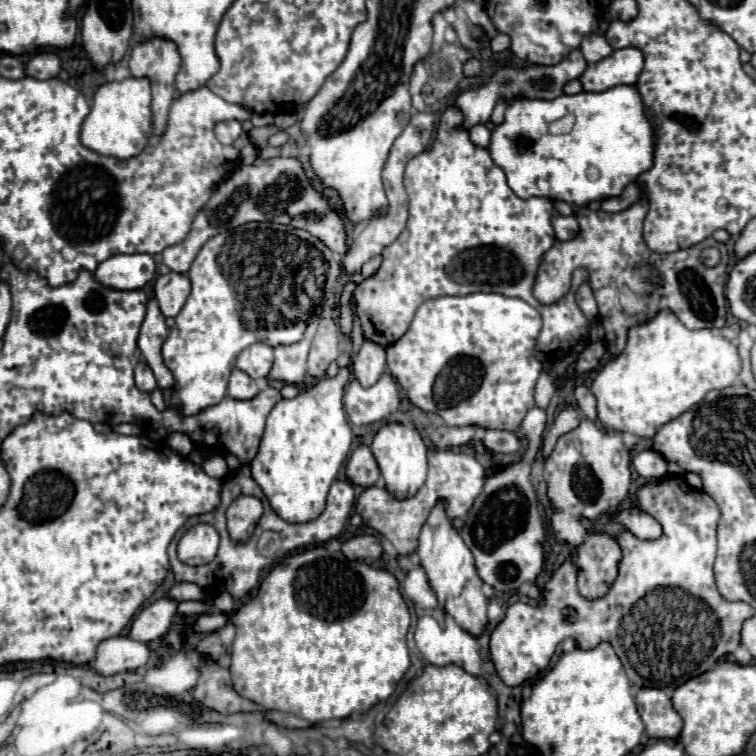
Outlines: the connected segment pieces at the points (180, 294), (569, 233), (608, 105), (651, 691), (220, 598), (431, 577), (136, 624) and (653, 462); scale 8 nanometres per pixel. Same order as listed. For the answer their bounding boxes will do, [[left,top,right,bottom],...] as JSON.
[[154,272,190,316],[552,216,578,240],[488,86,652,206],[636,688,682,738],[214,592,234,614],[416,502,488,636],[128,598,176,644],[632,450,668,482]]

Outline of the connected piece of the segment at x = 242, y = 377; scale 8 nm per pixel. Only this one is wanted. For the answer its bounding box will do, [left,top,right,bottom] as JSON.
[228,368,260,400]

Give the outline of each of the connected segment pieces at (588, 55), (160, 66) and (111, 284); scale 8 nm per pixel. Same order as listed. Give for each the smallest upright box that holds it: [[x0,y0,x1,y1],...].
[[580,34,612,64],[130,38,180,138],[94,254,154,290]]

